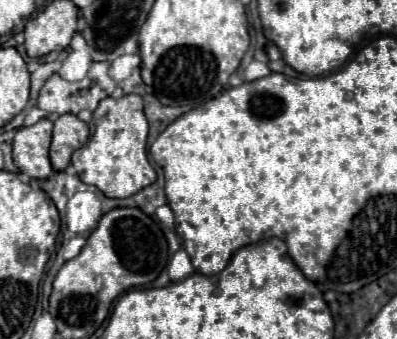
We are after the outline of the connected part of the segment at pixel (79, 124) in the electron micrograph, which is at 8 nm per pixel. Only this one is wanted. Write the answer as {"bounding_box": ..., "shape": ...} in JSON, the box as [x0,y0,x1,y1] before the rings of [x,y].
{"bounding_box":[51,113,89,171],"shape":[[[73,113],[59,115],[53,127],[53,143],[51,143],[51,165],[55,171],[63,171],[69,161],[71,153],[89,139],[89,127]]]}

